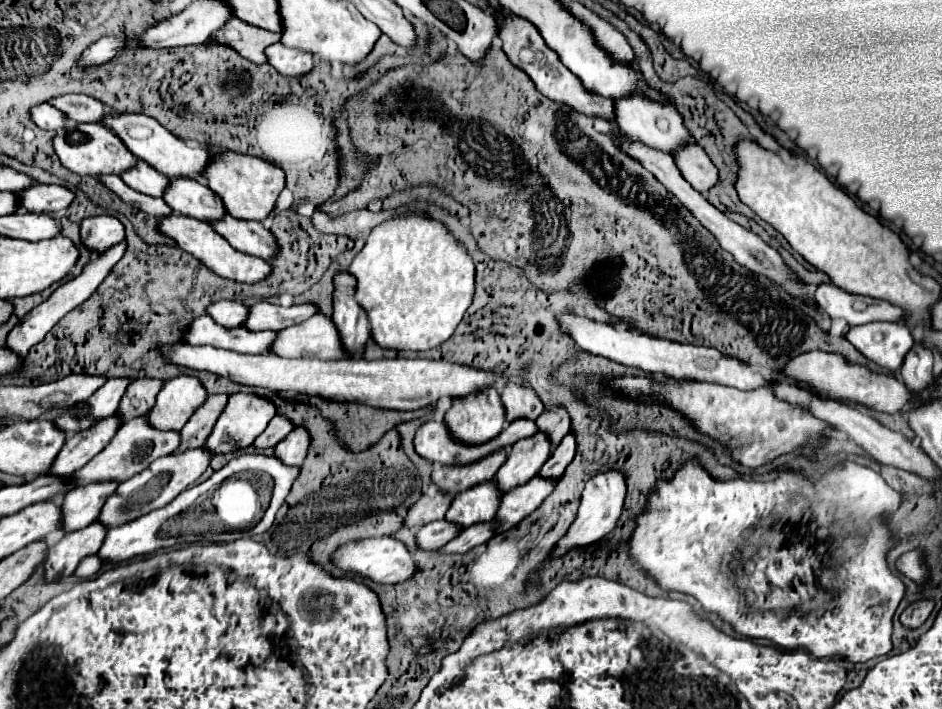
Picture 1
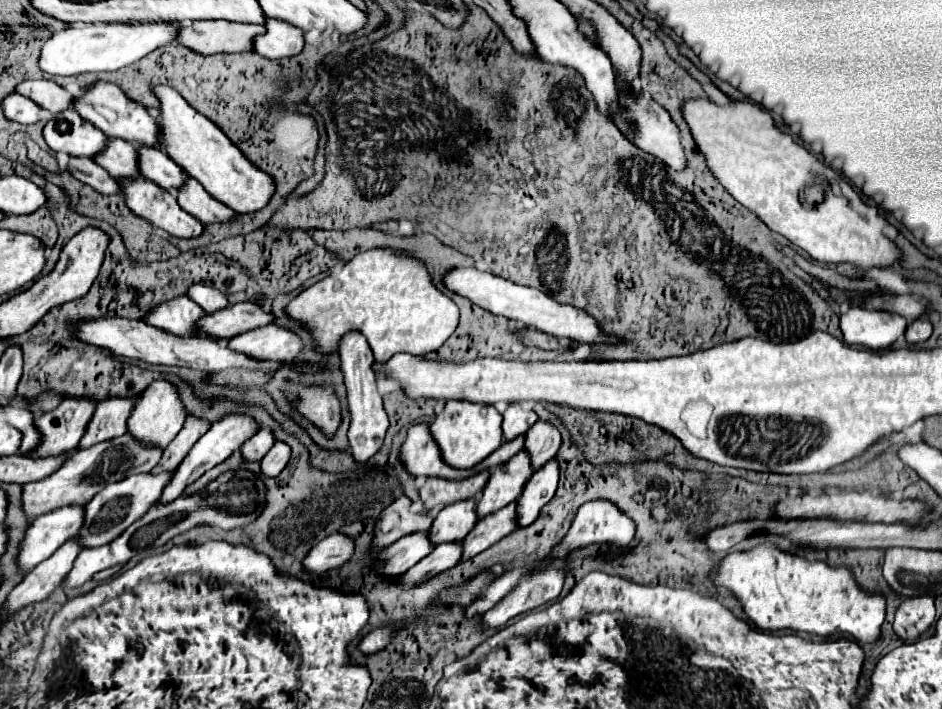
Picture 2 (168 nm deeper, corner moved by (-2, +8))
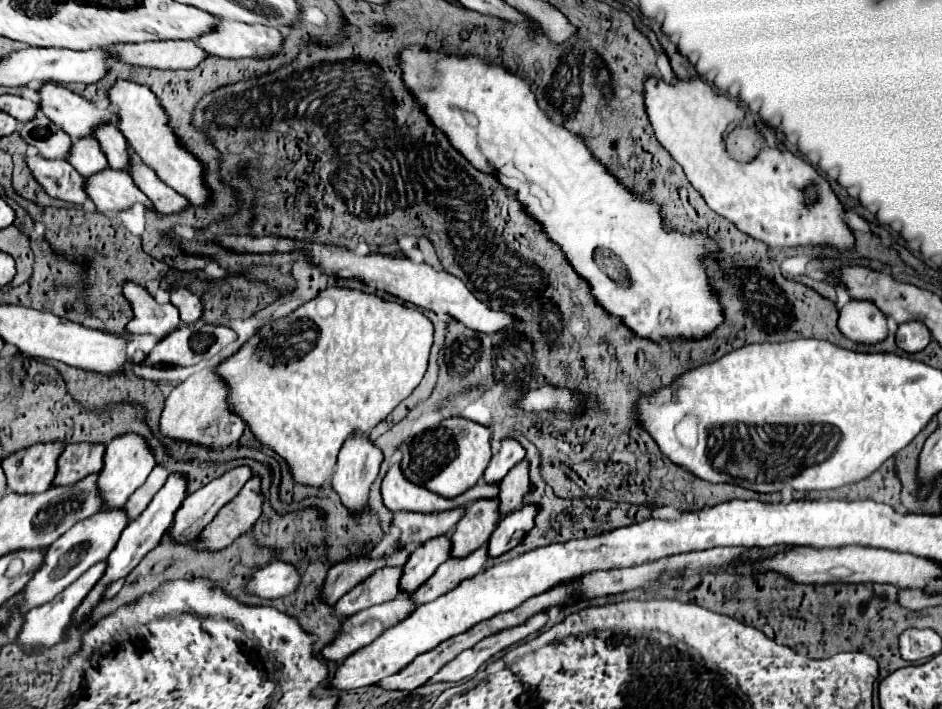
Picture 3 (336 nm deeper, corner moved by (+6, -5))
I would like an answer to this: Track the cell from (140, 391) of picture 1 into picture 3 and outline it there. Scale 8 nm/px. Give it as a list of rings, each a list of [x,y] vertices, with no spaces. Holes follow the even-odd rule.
[[[70,444],[58,458],[58,474],[52,484],[74,484],[76,480],[100,472],[104,462],[104,444]]]

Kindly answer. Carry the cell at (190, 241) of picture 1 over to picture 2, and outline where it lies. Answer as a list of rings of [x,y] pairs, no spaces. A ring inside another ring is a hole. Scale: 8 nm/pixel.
[[[140,177],[140,179],[118,179],[120,181],[120,187],[122,187],[122,193],[124,193],[124,203],[126,207],[130,207],[130,211],[134,211],[136,215],[152,221],[154,225],[158,225],[160,229],[164,229],[168,235],[172,237],[184,237],[184,239],[190,239],[190,237],[198,237],[202,233],[202,223],[192,217],[190,213],[186,213],[178,201],[176,201],[176,195],[170,193],[170,191],[160,191],[160,187],[156,187],[156,183]]]

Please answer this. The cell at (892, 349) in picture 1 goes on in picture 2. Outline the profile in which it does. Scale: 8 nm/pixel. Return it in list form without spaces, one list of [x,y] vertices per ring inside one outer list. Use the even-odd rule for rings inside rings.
[[[850,305],[840,315],[840,329],[844,341],[850,345],[864,345],[874,351],[890,347],[906,331],[906,319],[890,311],[864,309]]]

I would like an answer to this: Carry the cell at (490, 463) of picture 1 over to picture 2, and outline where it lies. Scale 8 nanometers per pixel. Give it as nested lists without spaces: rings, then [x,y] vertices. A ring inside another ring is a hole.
[[[488,471],[478,473],[476,477],[462,481],[446,481],[446,479],[426,479],[420,487],[420,499],[424,503],[424,511],[442,509],[450,503],[458,503],[464,499],[474,499],[488,481]]]

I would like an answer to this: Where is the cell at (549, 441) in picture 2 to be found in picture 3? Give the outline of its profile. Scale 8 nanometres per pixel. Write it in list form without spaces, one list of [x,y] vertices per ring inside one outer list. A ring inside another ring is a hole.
[[[520,460],[508,474],[506,478],[500,482],[500,512],[502,516],[514,512],[516,508],[522,506],[524,496],[530,490],[530,478],[528,478],[528,460]]]

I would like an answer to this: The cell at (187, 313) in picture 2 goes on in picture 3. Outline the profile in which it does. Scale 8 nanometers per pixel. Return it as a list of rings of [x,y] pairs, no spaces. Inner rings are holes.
[[[124,284],[124,296],[134,310],[134,318],[126,326],[128,334],[152,334],[162,340],[180,326],[180,316],[174,304],[158,304],[144,288],[138,288],[138,284]]]

